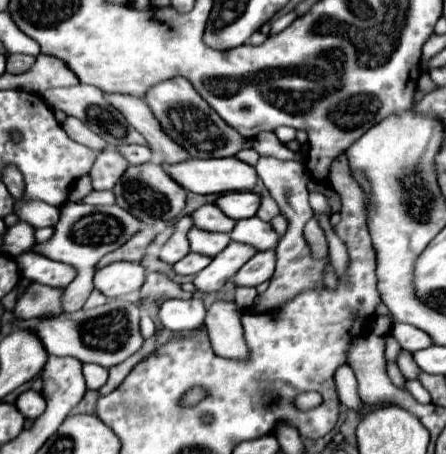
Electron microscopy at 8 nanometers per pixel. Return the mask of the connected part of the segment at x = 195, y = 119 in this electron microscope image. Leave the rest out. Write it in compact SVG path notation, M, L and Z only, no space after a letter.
M174 78L162 82L162 86L154 86L146 98L148 106L160 120L164 132L184 146L192 158L208 158L208 156L236 156L244 148L244 138L230 128L202 98L196 94L194 86L184 78Z

